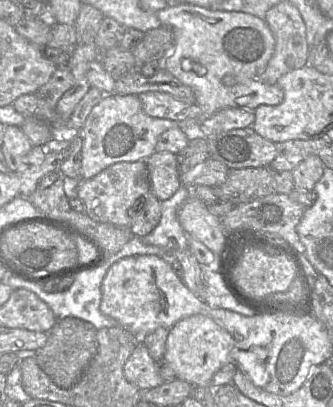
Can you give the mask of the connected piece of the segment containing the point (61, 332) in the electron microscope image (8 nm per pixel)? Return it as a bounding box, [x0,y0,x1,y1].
[34,317,97,389]

